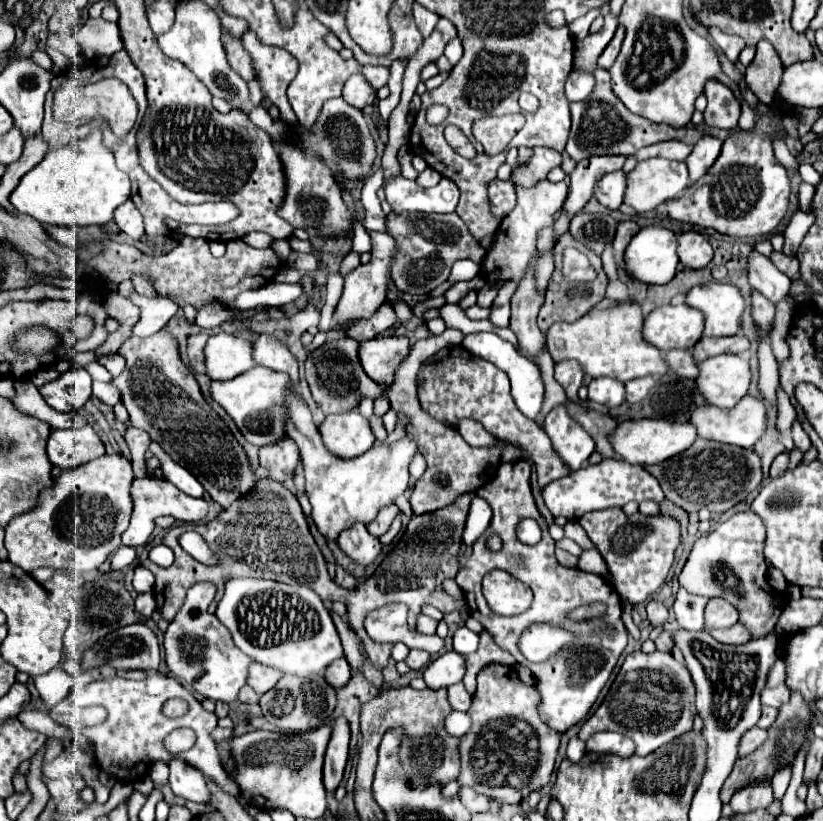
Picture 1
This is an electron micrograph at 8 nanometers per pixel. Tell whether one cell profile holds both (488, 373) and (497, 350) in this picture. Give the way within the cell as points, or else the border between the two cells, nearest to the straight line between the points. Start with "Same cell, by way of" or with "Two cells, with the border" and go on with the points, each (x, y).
Two cells, with the border (462, 343), (462, 346), (474, 354), (474, 356), (479, 356), (491, 362), (508, 375), (511, 384), (511, 395), (518, 410), (524, 416), (535, 420)

